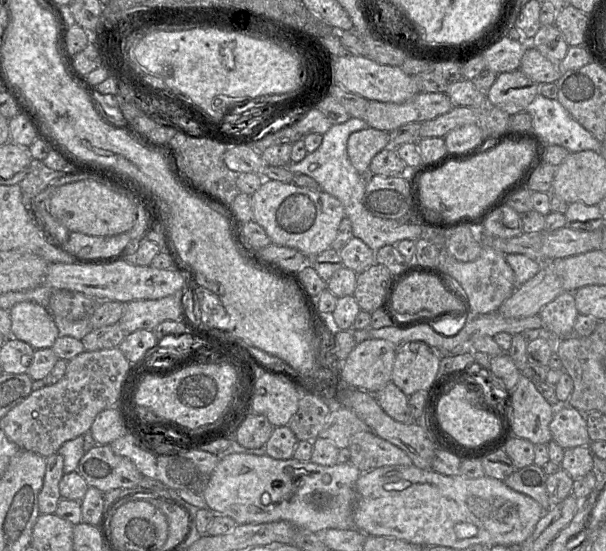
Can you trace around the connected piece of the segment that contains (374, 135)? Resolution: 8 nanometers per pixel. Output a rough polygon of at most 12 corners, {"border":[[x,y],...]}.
{"border":[[354,131],[347,153],[359,173],[389,147],[389,132]]}

